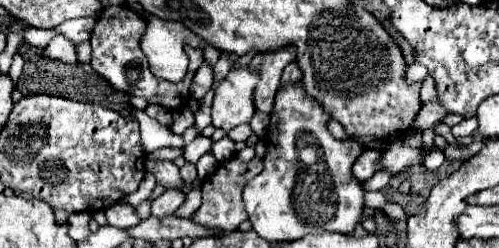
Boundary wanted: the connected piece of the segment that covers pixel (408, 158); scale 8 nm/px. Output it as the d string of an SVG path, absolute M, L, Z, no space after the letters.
M392 143L386 147L386 153L382 155L382 165L392 173L398 173L408 165L418 165L418 163L422 163L420 149L412 149L406 143Z

